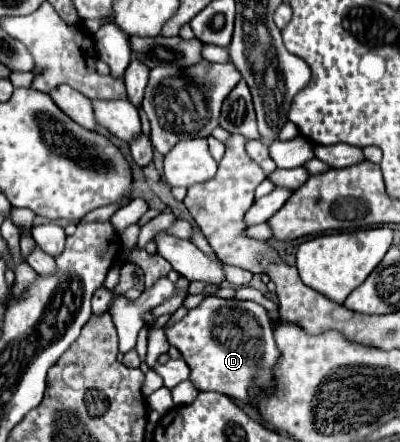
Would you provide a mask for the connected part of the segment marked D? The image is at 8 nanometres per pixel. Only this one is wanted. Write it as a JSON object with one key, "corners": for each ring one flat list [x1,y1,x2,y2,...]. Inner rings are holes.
{"corners":[[207,297,199,307,191,309,179,323,173,327,165,327,165,335,169,345,175,345,185,363,191,369,191,383,199,391,217,391,235,399,241,399,243,403,249,403,249,385,255,381,263,389,271,387,273,379,273,365,279,359,279,351,273,339,271,321,267,315,267,309,261,307,255,301,237,301,237,299,219,299,219,297]]}

